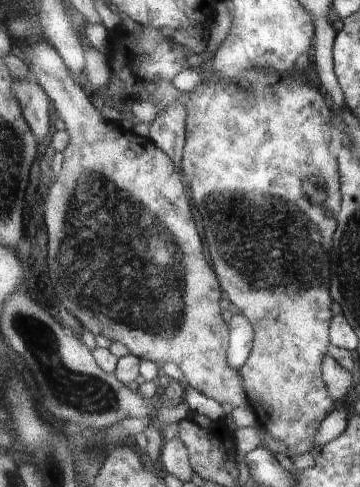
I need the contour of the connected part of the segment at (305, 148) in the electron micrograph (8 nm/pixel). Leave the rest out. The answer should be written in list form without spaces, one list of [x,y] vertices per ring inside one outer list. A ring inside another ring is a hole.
[[[143,26],[143,28],[142,36],[138,36],[134,32],[124,32],[124,30],[110,30],[112,54],[110,54],[108,62],[114,68],[114,76],[110,80],[110,86],[100,88],[99,94],[104,96],[105,99],[110,98],[110,100],[114,100],[114,98],[116,100],[124,100],[126,94],[132,94],[136,98],[154,102],[159,109],[159,113],[164,112],[172,104],[186,104],[186,108],[188,108],[188,138],[187,145],[185,146],[185,158],[183,159],[186,180],[188,180],[192,196],[194,196],[194,200],[196,200],[196,204],[200,208],[200,214],[202,214],[202,220],[204,220],[204,226],[206,226],[204,232],[206,232],[208,248],[210,248],[210,254],[212,254],[212,260],[214,260],[214,268],[216,268],[216,272],[218,272],[218,276],[222,280],[222,286],[230,294],[232,302],[252,320],[252,324],[256,328],[254,352],[252,352],[248,364],[245,364],[241,369],[250,405],[256,412],[259,424],[266,428],[276,440],[284,442],[294,454],[316,453],[318,451],[318,432],[321,432],[322,424],[334,412],[334,409],[340,405],[330,394],[328,384],[326,384],[324,378],[324,372],[322,372],[322,364],[324,364],[324,360],[326,360],[326,356],[329,354],[328,346],[332,345],[330,344],[330,322],[334,318],[334,314],[332,314],[332,294],[330,294],[332,238],[334,238],[334,234],[338,230],[338,214],[340,214],[340,210],[343,207],[341,165],[339,164],[339,156],[330,152],[332,126],[326,124],[326,122],[332,120],[332,110],[330,110],[330,106],[326,102],[326,97],[328,96],[320,92],[323,88],[312,86],[313,82],[310,82],[310,80],[308,82],[298,80],[298,78],[294,78],[293,73],[264,72],[264,70],[256,70],[256,68],[250,70],[248,74],[244,74],[242,79],[217,81],[208,78],[208,80],[205,80],[206,68],[204,68],[204,65],[202,65],[202,68],[198,68],[196,59],[194,60],[193,56],[188,54],[184,44],[168,40],[158,28],[146,28],[146,26]],[[191,67],[198,69],[203,74],[204,79],[194,91],[185,93],[174,86],[174,78],[183,70]],[[308,182],[314,182],[318,186],[318,190],[324,189],[326,194],[328,194],[322,204],[316,204],[310,198],[310,194],[306,194],[304,188],[306,188]],[[226,250],[264,250],[264,252],[226,252]]]

